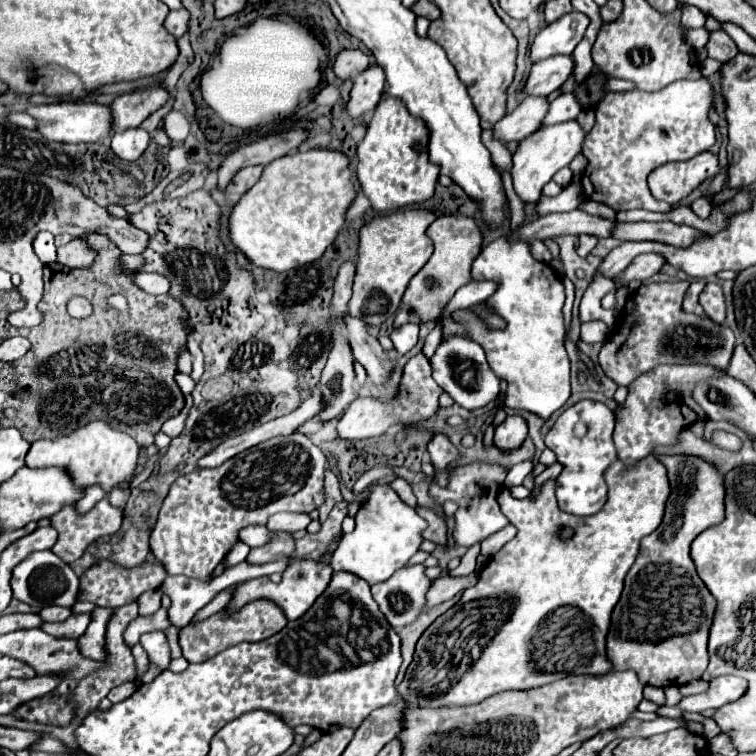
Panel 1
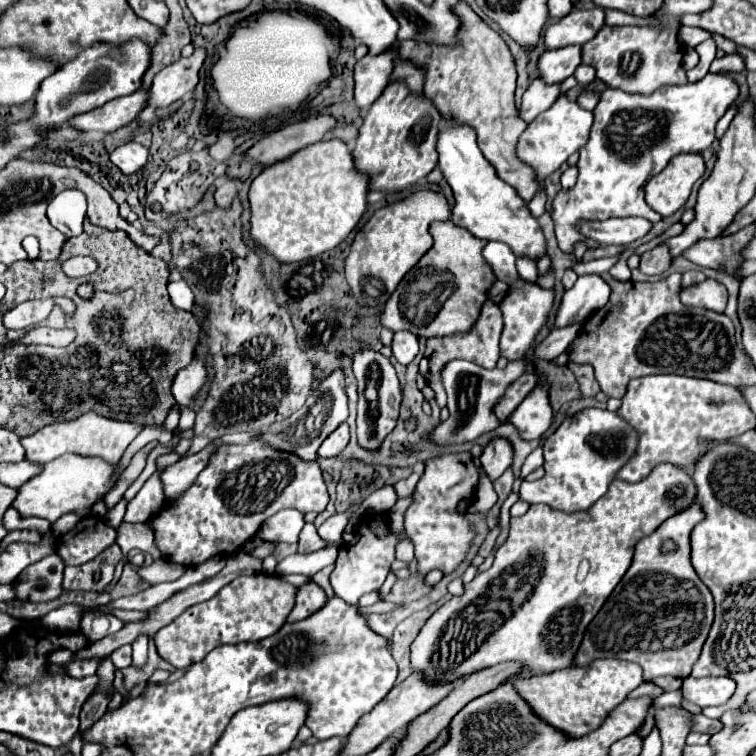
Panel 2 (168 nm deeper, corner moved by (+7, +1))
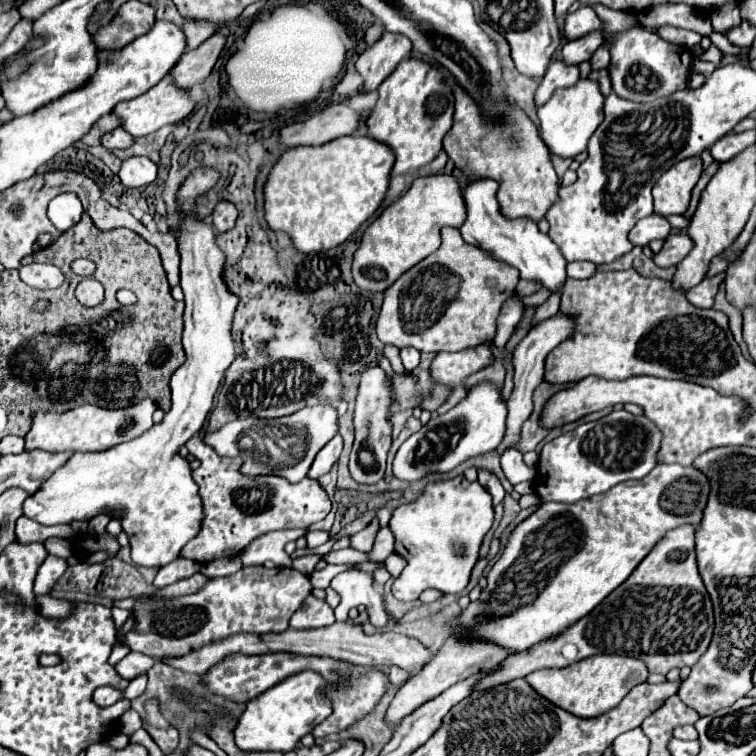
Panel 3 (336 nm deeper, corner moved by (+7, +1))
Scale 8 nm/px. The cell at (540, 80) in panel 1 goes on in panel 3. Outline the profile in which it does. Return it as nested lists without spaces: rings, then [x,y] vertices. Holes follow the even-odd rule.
[[[594,31],[590,35],[584,35],[580,39],[574,39],[574,41],[568,41],[560,53],[558,53],[558,59],[562,63],[568,63],[568,65],[580,65],[582,61],[588,61],[592,57],[592,53],[600,47],[600,43],[604,41],[604,33],[602,31]]]

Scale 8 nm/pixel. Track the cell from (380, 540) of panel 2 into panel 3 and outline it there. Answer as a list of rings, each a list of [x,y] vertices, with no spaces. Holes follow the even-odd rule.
[[[348,569],[340,575],[336,575],[332,579],[330,587],[340,595],[340,605],[334,609],[336,621],[344,621],[352,607],[364,605],[370,613],[370,621],[376,627],[386,625],[388,619],[382,609],[382,595],[378,589],[374,589],[372,573],[366,573],[360,569]]]

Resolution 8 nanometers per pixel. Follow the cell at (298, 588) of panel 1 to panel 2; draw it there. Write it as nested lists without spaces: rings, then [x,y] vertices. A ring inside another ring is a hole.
[[[306,583],[298,589],[298,597],[296,597],[296,605],[292,609],[292,613],[288,615],[288,621],[302,621],[310,615],[314,615],[316,611],[320,611],[326,605],[328,597],[326,593],[316,585],[316,583]]]

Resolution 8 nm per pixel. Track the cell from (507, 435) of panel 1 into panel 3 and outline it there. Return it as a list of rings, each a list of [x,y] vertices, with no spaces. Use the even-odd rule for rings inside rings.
[[[480,467],[480,469],[478,469],[478,481],[480,481],[480,485],[482,485],[490,495],[492,495],[494,505],[498,505],[498,503],[504,499],[504,493],[506,493],[506,491],[504,491],[500,479],[498,479],[492,471]]]

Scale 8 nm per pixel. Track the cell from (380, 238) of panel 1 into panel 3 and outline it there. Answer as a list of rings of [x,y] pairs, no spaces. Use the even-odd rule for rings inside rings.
[[[440,173],[416,179],[412,187],[390,207],[386,207],[364,231],[352,263],[354,283],[368,293],[386,291],[402,273],[440,247],[440,229],[444,225],[460,227],[464,219],[464,199],[454,177]]]

